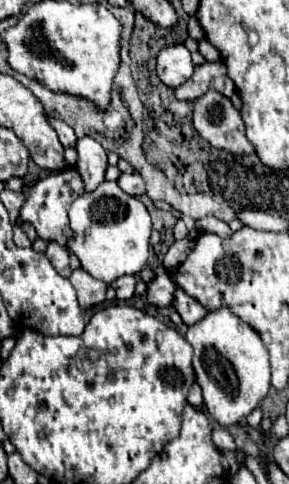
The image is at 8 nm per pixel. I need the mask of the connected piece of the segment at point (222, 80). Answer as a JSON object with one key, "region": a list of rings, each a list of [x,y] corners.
{"region":[[[221,60],[195,66],[193,76],[185,84],[175,88],[175,96],[179,100],[195,100],[209,90],[221,92],[223,96],[233,96],[233,92],[235,92],[235,86],[229,80],[225,64]]]}

